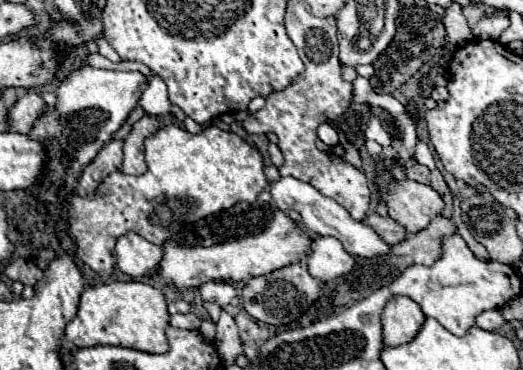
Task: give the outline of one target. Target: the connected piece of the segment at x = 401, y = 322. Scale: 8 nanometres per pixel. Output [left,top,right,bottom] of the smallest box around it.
[382,296,426,346]

